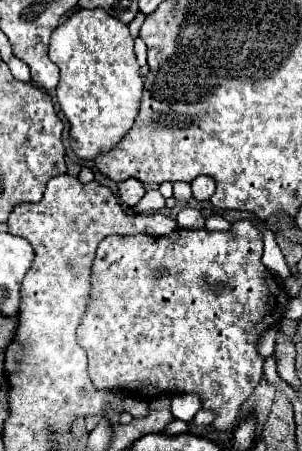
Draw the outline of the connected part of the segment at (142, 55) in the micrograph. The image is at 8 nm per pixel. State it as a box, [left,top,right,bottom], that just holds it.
[134,37,147,69]

